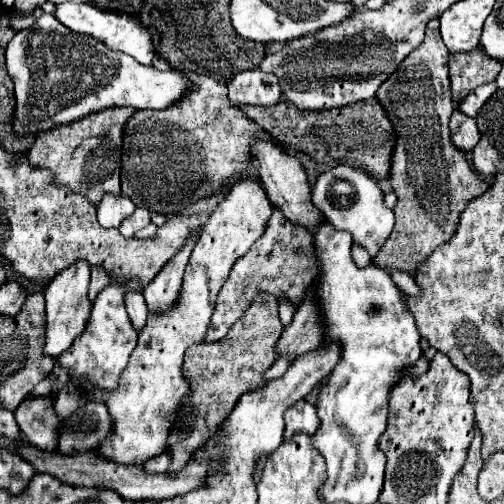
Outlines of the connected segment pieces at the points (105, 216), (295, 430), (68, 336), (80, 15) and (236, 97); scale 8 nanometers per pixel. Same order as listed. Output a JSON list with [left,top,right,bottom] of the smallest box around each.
[[98,196,136,228],[284,400,320,440],[44,260,92,356],[54,2,154,64],[228,68,282,106]]

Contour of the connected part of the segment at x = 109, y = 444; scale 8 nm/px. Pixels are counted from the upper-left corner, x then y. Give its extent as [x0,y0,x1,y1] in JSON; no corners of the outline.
[92,176,274,466]

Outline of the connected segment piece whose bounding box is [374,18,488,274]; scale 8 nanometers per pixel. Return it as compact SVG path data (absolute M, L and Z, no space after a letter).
M434 18L426 28L426 38L420 48L402 60L396 72L376 92L376 98L384 104L396 130L396 148L390 170L390 184L398 196L394 208L396 226L380 250L380 256L374 260L382 268L398 268L412 274L430 252L452 238L462 208L488 190L488 184L470 168L466 154L456 148L450 138L448 122L454 112L454 102L450 92L448 56L450 52L440 36L440 24Z

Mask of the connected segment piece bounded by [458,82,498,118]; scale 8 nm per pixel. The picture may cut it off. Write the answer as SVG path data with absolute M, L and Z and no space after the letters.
M488 82L488 84L482 84L482 86L478 86L478 88L474 88L464 100L462 100L462 104L458 106L466 116L476 116L476 112L482 108L482 104L488 100L488 96L492 96L494 92L498 90L498 86L496 86L496 82Z

